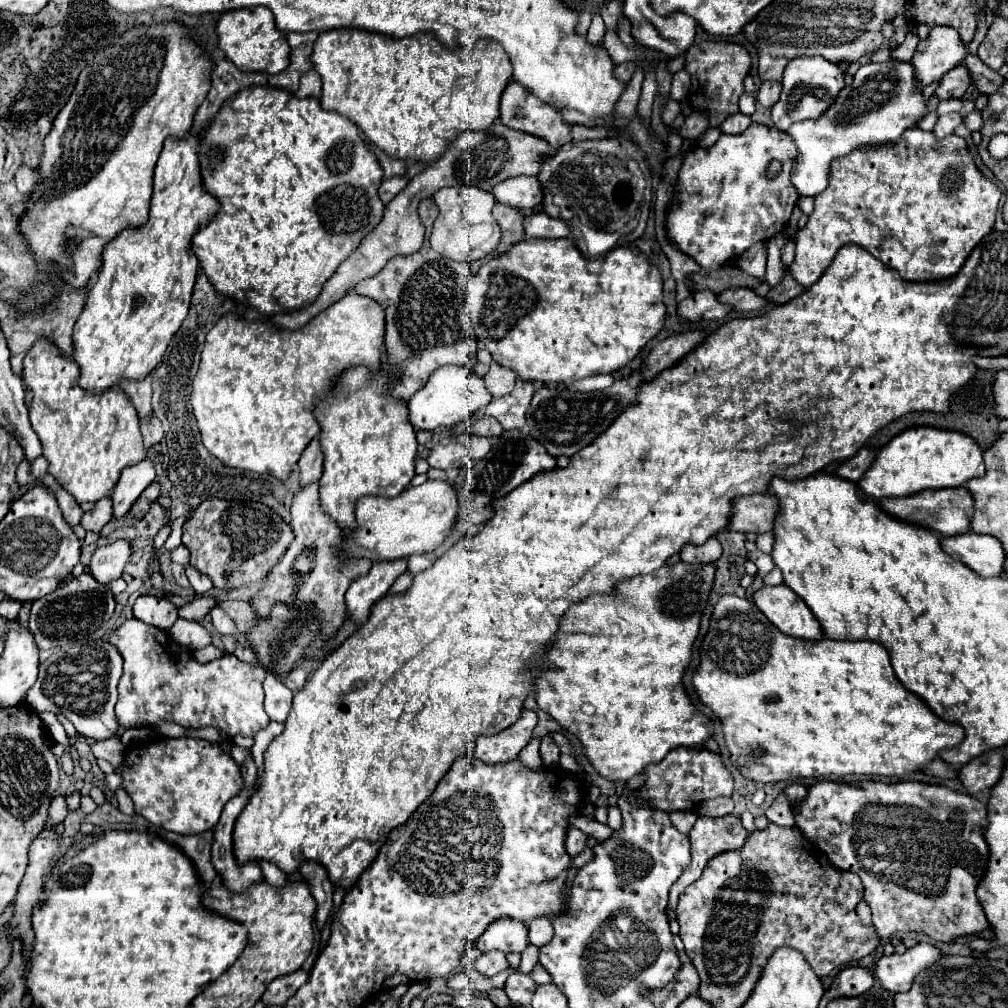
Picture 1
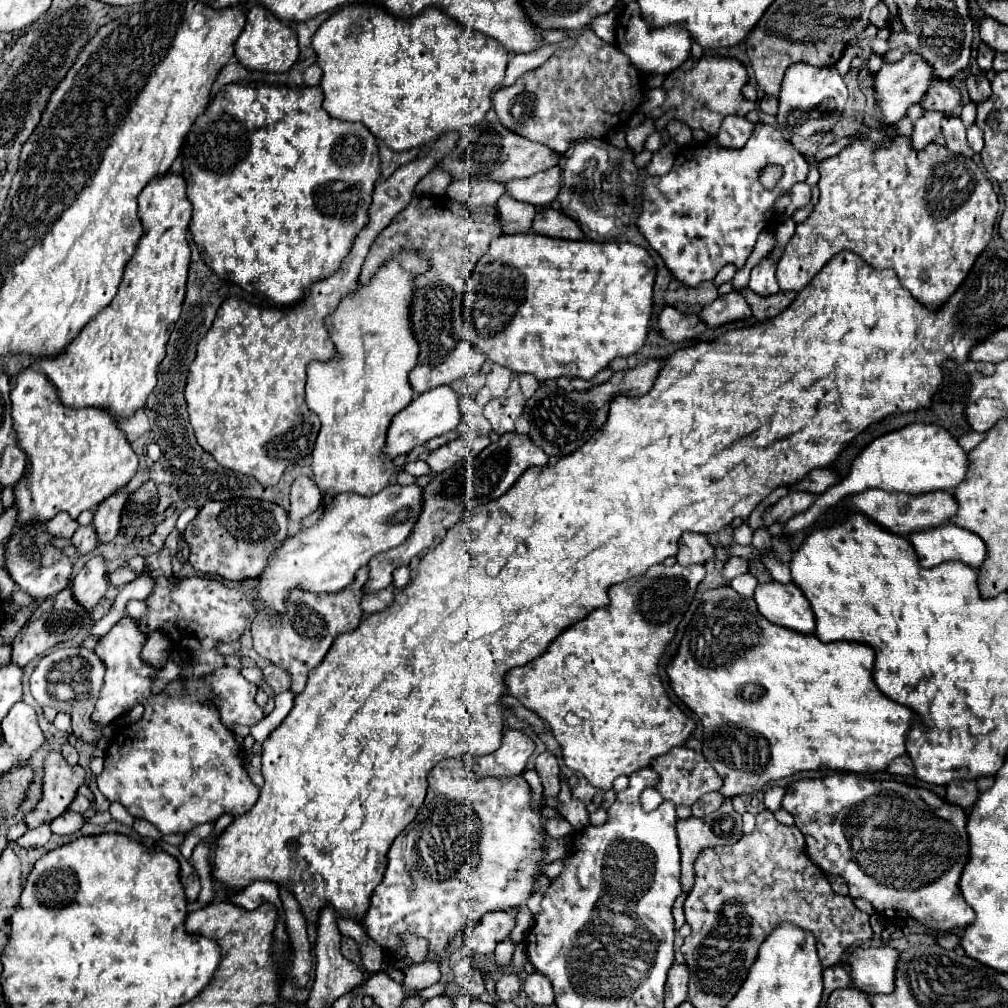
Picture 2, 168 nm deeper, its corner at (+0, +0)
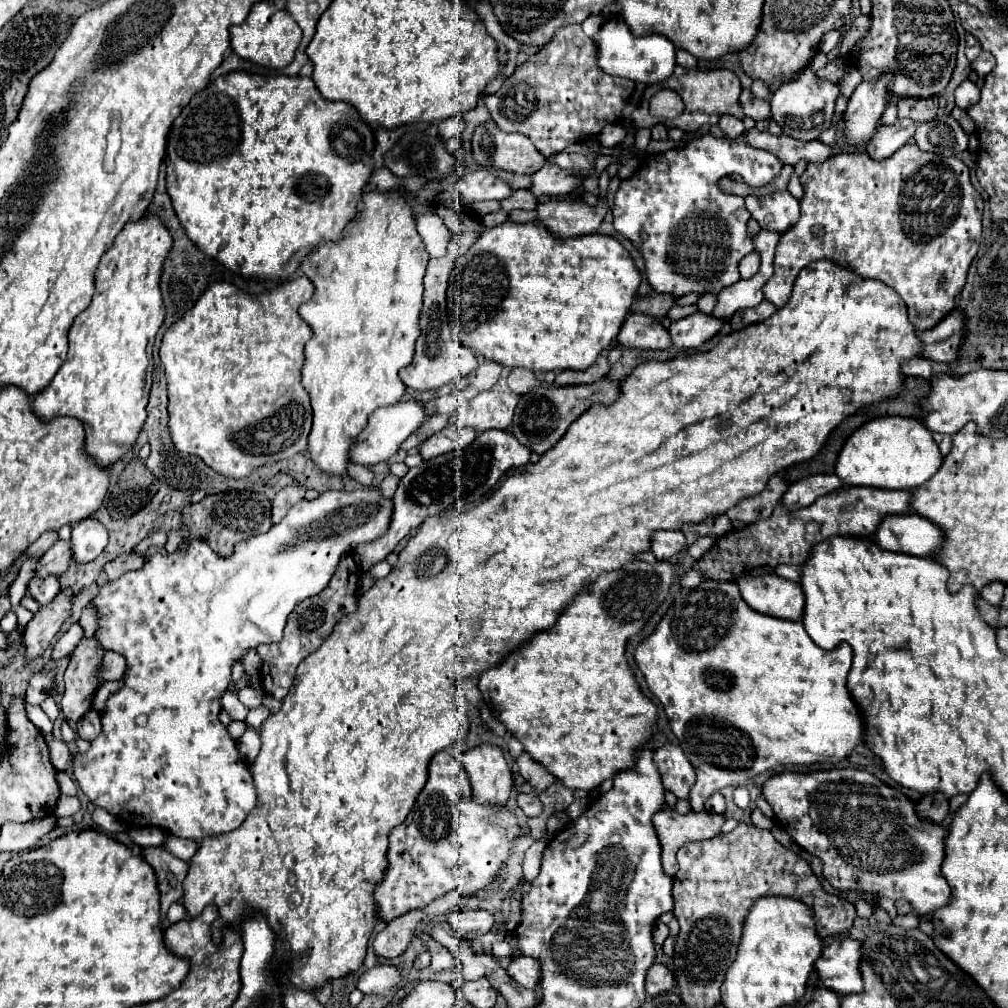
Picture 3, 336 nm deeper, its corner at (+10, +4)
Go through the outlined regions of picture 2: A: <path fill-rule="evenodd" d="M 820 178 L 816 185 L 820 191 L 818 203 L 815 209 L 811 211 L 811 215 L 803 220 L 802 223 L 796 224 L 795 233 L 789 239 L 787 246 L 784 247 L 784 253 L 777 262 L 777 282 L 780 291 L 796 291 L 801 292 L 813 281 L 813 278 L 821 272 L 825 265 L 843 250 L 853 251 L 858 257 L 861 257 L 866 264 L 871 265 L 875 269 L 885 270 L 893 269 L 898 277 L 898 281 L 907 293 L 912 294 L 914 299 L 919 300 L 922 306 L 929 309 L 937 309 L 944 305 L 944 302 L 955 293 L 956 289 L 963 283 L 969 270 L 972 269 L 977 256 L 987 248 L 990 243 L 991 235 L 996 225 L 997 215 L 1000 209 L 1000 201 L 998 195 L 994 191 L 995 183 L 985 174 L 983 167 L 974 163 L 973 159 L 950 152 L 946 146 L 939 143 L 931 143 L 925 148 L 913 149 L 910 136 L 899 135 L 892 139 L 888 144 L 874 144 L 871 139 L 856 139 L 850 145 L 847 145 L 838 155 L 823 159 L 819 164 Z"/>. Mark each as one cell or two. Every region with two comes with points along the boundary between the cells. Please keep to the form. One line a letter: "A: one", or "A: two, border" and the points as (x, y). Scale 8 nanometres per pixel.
A: one

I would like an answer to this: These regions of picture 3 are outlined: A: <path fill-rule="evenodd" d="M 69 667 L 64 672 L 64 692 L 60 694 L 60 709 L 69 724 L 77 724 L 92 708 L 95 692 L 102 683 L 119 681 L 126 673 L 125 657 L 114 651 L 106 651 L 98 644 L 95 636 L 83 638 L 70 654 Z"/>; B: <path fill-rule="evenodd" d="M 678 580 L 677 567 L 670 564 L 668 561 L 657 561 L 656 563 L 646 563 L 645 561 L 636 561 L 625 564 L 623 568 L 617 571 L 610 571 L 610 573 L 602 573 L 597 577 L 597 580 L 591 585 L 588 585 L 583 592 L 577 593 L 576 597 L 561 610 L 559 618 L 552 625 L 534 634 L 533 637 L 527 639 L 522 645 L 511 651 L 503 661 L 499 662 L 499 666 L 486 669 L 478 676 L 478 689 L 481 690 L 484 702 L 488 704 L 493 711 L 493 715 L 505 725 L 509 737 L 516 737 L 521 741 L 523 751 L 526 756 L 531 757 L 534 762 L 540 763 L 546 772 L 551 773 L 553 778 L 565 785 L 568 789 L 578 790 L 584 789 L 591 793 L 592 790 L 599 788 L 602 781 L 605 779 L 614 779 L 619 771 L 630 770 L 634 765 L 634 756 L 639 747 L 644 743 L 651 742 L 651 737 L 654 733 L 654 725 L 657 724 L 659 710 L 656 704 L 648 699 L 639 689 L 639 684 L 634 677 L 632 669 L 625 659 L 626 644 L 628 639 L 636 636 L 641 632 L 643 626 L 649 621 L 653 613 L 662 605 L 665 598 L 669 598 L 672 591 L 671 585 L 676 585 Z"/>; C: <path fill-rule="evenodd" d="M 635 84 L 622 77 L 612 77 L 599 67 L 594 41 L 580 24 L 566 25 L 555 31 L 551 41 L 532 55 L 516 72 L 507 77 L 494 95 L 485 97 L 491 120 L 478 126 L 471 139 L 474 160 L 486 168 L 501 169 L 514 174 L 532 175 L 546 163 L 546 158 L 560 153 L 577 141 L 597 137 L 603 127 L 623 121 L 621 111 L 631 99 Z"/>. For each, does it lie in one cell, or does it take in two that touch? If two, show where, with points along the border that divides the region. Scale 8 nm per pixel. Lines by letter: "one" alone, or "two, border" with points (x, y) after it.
A: two, border (106, 651), (102, 655), (97, 667), (97, 679), (101, 683)
B: one
C: two, border (491, 118), (505, 132), (522, 132), (545, 158)

